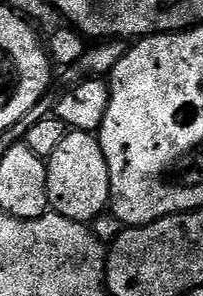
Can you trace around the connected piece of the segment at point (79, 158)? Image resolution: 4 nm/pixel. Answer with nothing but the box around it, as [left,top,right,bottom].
[46,130,110,224]

